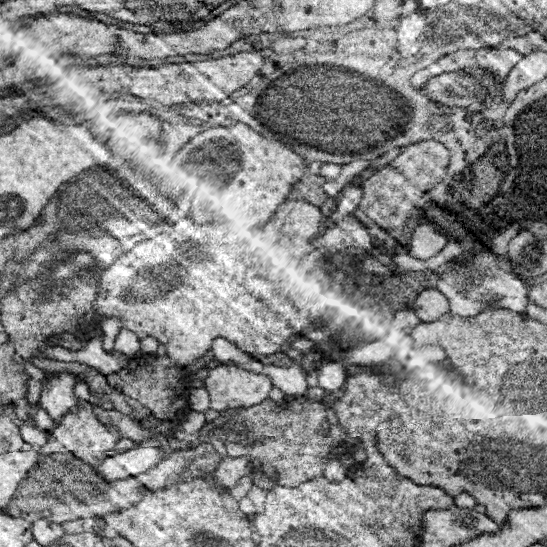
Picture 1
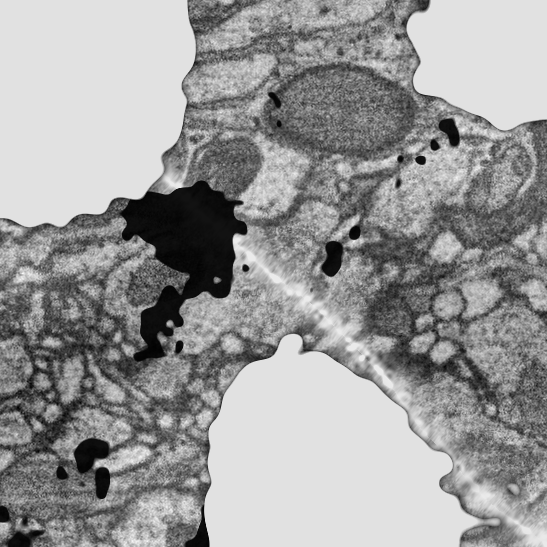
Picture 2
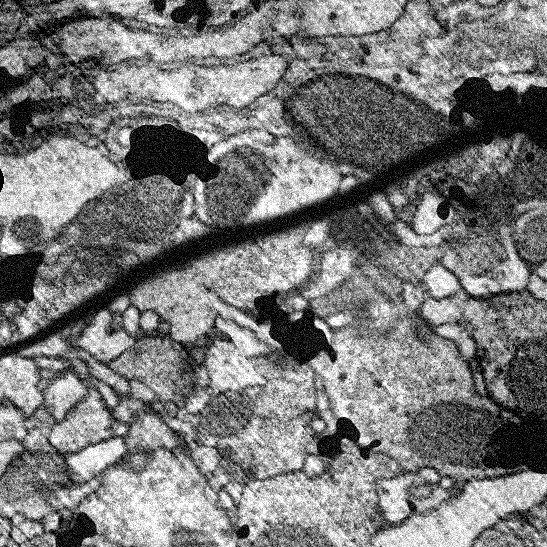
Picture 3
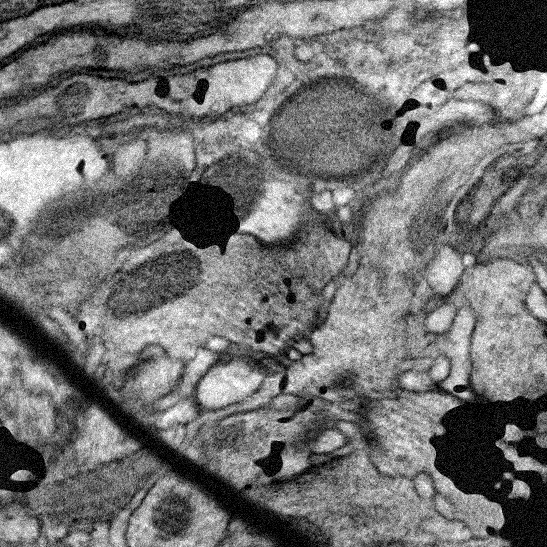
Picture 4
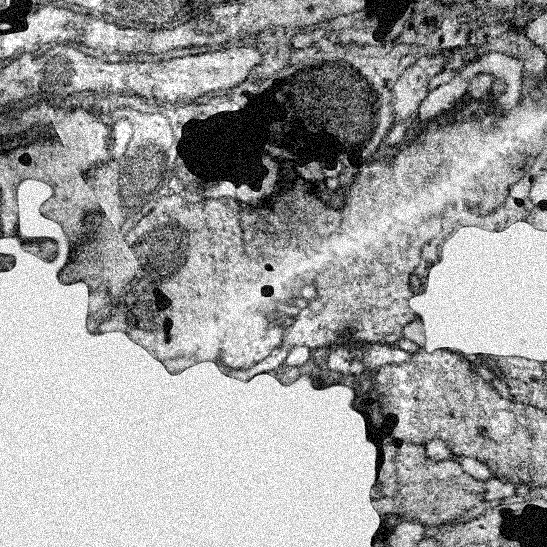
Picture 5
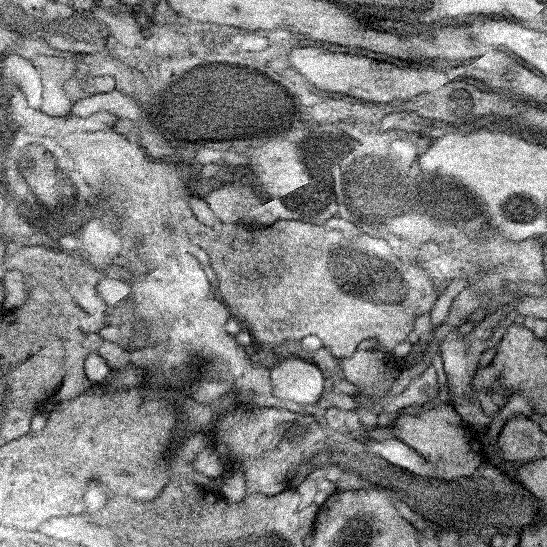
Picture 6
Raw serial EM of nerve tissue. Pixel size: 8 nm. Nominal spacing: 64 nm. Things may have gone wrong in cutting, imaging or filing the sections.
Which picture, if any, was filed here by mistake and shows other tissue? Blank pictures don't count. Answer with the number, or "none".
none

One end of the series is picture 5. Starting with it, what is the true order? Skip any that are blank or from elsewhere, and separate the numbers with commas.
5, 4, 6, 2, 1, 3

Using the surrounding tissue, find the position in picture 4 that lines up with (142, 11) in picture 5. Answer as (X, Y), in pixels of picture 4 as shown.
(176, 23)

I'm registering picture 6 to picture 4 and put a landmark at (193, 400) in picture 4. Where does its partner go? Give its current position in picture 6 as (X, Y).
(324, 391)

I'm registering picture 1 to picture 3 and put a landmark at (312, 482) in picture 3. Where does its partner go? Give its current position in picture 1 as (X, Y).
(334, 489)

